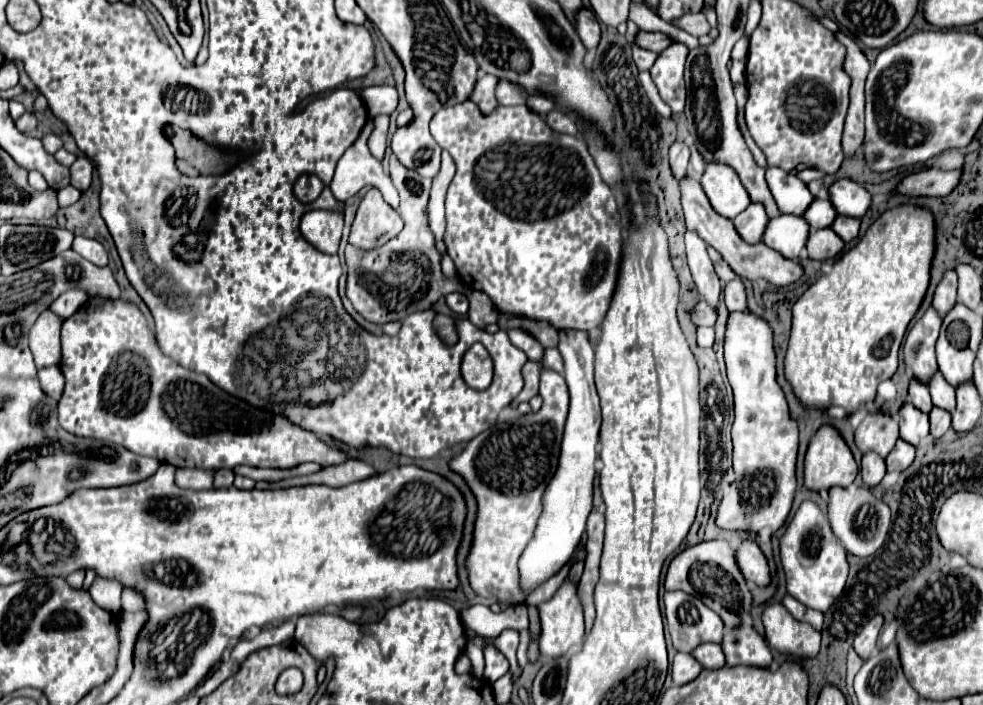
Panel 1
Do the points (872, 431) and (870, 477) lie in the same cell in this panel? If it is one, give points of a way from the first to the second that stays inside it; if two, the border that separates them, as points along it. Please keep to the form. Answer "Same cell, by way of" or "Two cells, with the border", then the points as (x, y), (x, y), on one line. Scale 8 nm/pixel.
Two cells, with the border (863, 453), (868, 451), (875, 451), (877, 452), (877, 454), (881, 455), (881, 458), (885, 459)

